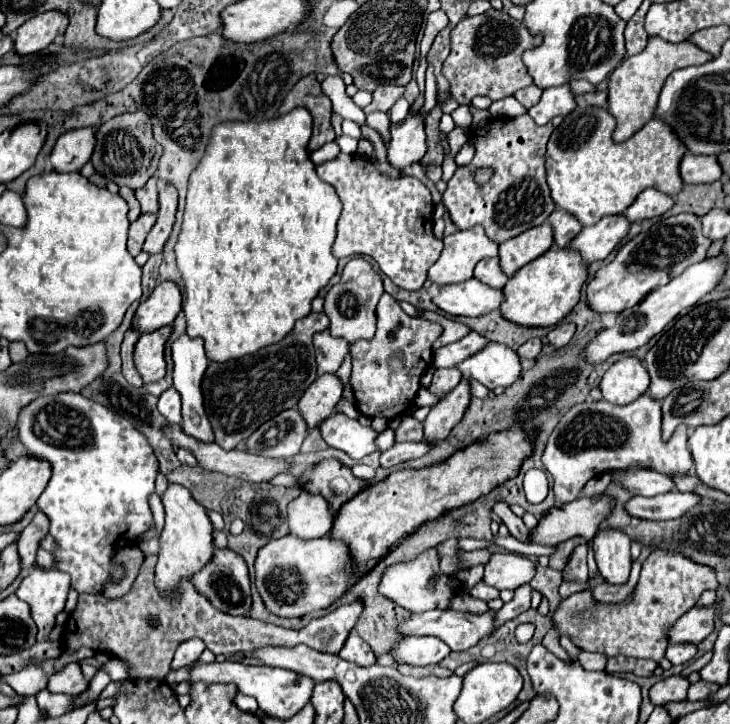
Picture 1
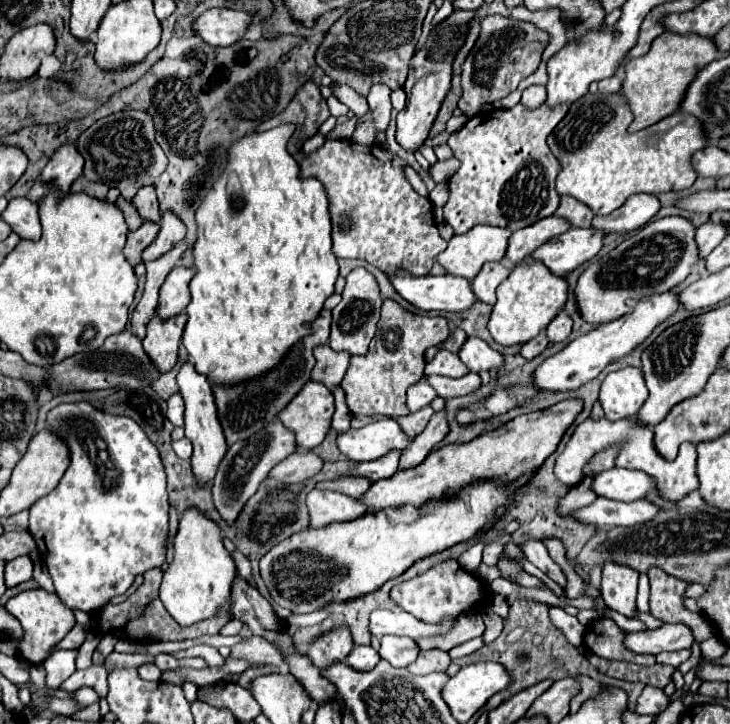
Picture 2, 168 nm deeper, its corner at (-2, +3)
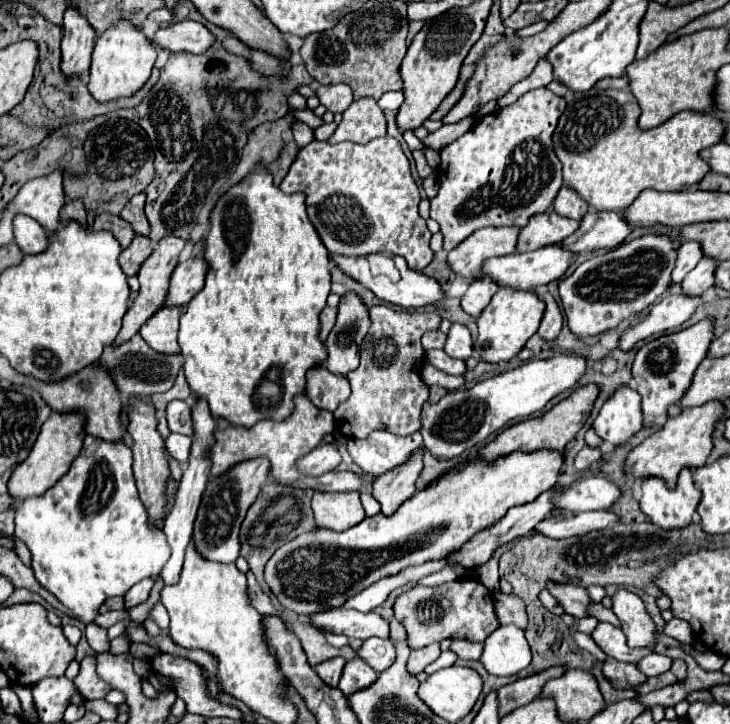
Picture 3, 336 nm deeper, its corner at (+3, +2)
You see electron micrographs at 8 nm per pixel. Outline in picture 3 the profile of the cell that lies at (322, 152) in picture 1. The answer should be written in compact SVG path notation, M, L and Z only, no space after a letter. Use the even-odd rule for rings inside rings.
M296 120L296 126L292 126L292 132L294 132L294 140L296 140L296 144L298 144L300 148L306 146L306 144L310 144L310 142L314 140L312 128L310 128L308 124L304 124L304 122L298 122L298 120Z

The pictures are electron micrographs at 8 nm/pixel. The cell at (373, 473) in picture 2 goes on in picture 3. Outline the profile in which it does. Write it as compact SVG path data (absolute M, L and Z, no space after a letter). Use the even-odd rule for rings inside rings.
M300 394L298 398L294 398L294 412L282 420L282 422L258 422L256 426L252 426L250 430L246 428L234 428L230 426L228 430L214 430L214 444L210 446L210 480L212 478L220 478L220 474L226 474L232 466L244 462L244 460L252 460L252 458L268 458L270 460L270 476L274 478L276 484L282 486L292 486L292 488L312 488L318 492L346 492L346 490L360 490L364 486L370 486L374 480L372 476L364 474L364 478L360 478L358 474L351 471L337 471L326 473L322 476L306 476L300 474L296 468L298 458L308 454L316 448L324 438L326 432L334 430L334 418L330 412L318 410L312 406L312 402Z

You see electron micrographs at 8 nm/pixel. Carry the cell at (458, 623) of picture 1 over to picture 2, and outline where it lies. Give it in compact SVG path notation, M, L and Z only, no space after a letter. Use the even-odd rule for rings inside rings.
M377 609L371 613L369 629L371 635L383 637L387 633L391 635L407 635L413 639L419 637L439 637L447 635L457 623L457 617L445 617L441 625L429 625L425 621L417 621L417 617L401 611L401 609Z

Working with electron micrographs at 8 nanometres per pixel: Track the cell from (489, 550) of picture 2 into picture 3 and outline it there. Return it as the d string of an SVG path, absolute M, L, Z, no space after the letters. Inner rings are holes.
M512 544L504 546L502 550L498 550L486 564L482 564L478 570L476 570L476 578L490 590L490 592L498 592L500 588L500 576L498 576L498 558L502 552L506 552Z

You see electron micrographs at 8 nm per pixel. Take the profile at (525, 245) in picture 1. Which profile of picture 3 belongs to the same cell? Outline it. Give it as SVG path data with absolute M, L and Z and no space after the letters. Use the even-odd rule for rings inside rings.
M552 210L544 214L536 214L520 232L518 252L530 252L550 244L558 244L564 238L568 238L568 234L574 234L576 226L580 226L576 220L558 216Z

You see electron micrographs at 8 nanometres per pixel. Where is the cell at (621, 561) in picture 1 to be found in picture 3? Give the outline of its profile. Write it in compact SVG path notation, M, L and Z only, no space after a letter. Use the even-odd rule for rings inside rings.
M618 590L616 596L612 598L612 602L614 602L612 610L622 624L628 646L654 648L656 626L654 626L652 618L648 616L648 612L644 610L644 602L628 590Z

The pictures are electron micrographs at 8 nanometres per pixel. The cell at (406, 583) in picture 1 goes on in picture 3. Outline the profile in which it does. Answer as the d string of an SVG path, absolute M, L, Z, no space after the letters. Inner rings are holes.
M454 580L434 588L414 586L396 598L394 616L406 628L408 646L412 650L424 648L432 642L442 642L446 638L484 642L486 636L500 626L494 612L492 592L488 592L478 580Z

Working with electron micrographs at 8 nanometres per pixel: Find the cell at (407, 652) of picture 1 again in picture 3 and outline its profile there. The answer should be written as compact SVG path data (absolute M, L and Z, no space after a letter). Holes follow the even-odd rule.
M370 638L356 650L356 656L368 662L368 666L372 666L376 672L382 672L394 662L396 652L388 638Z

